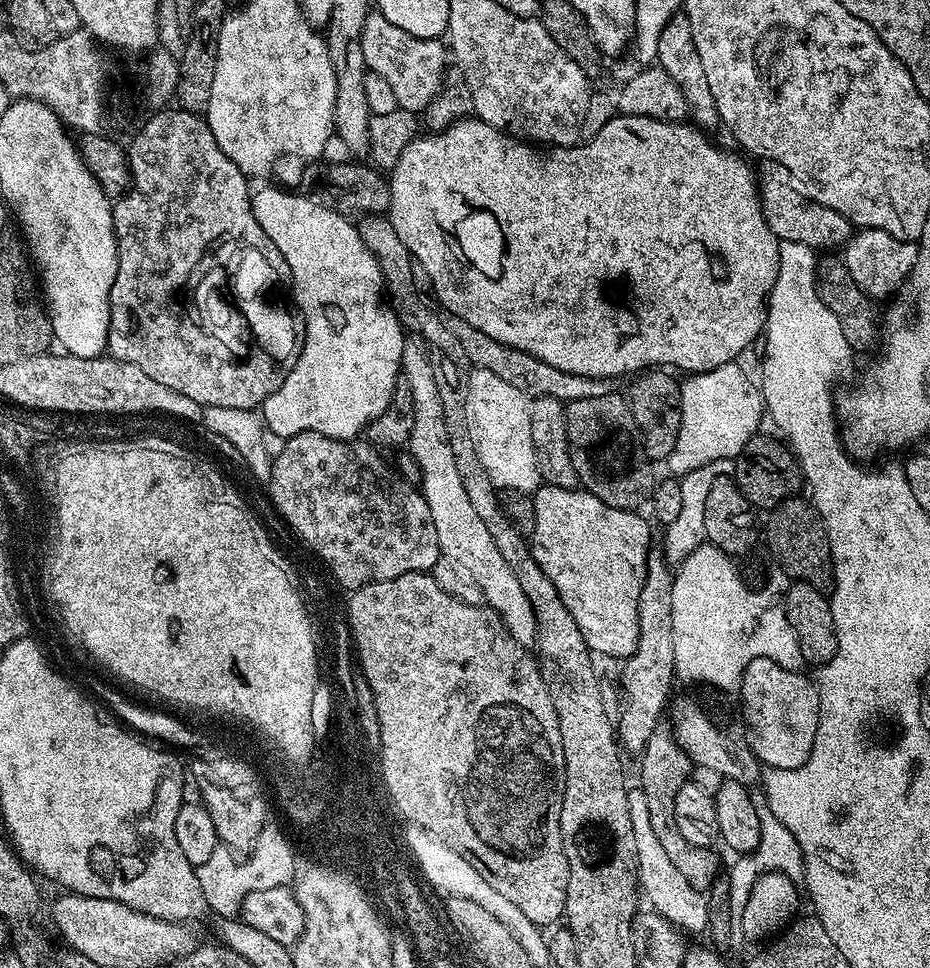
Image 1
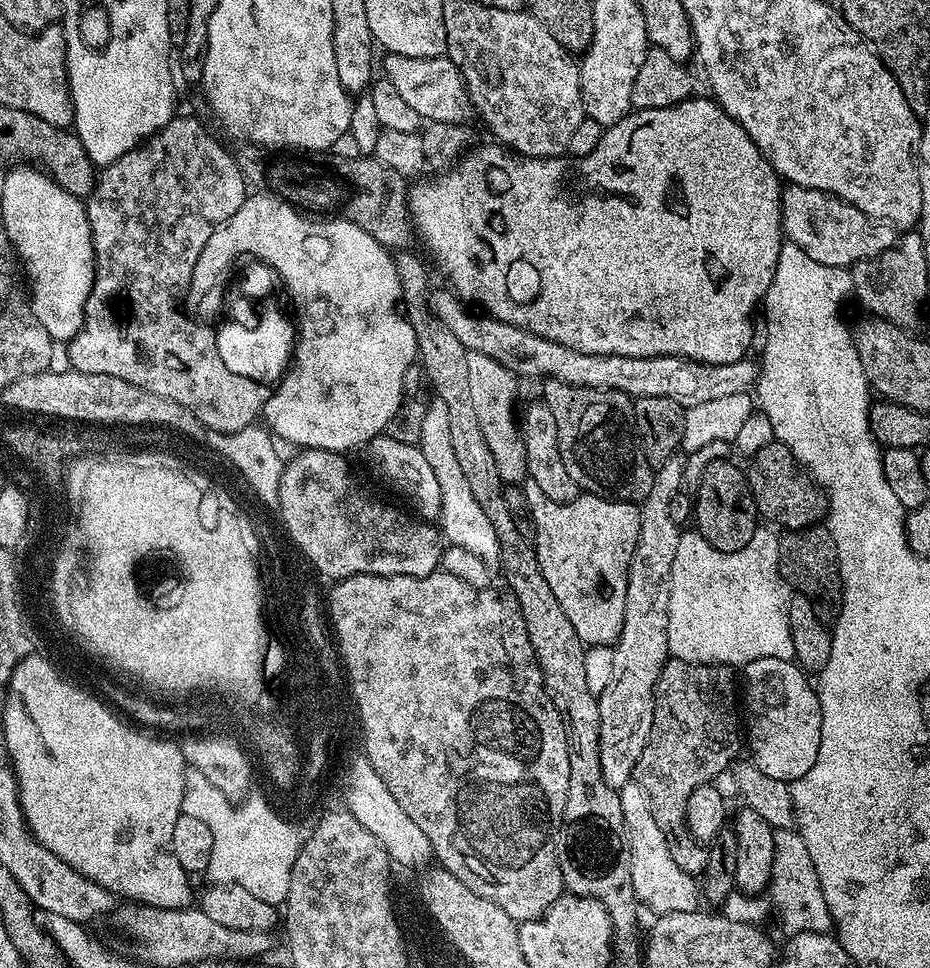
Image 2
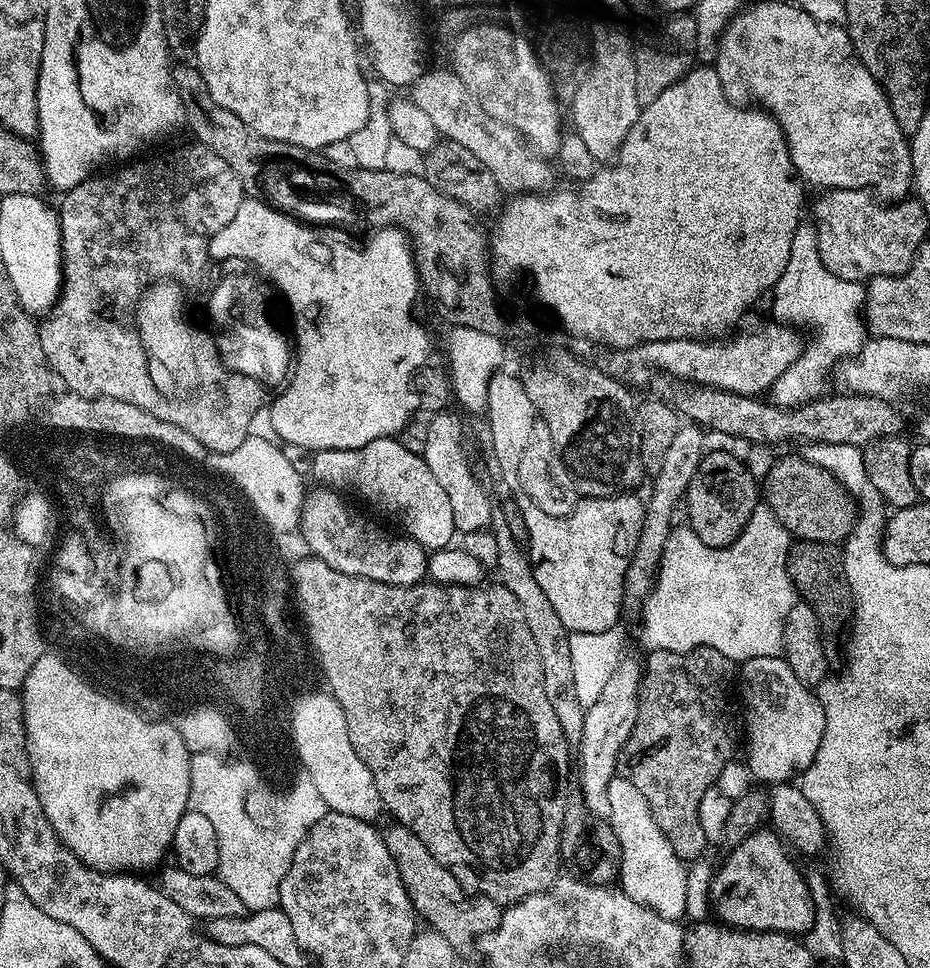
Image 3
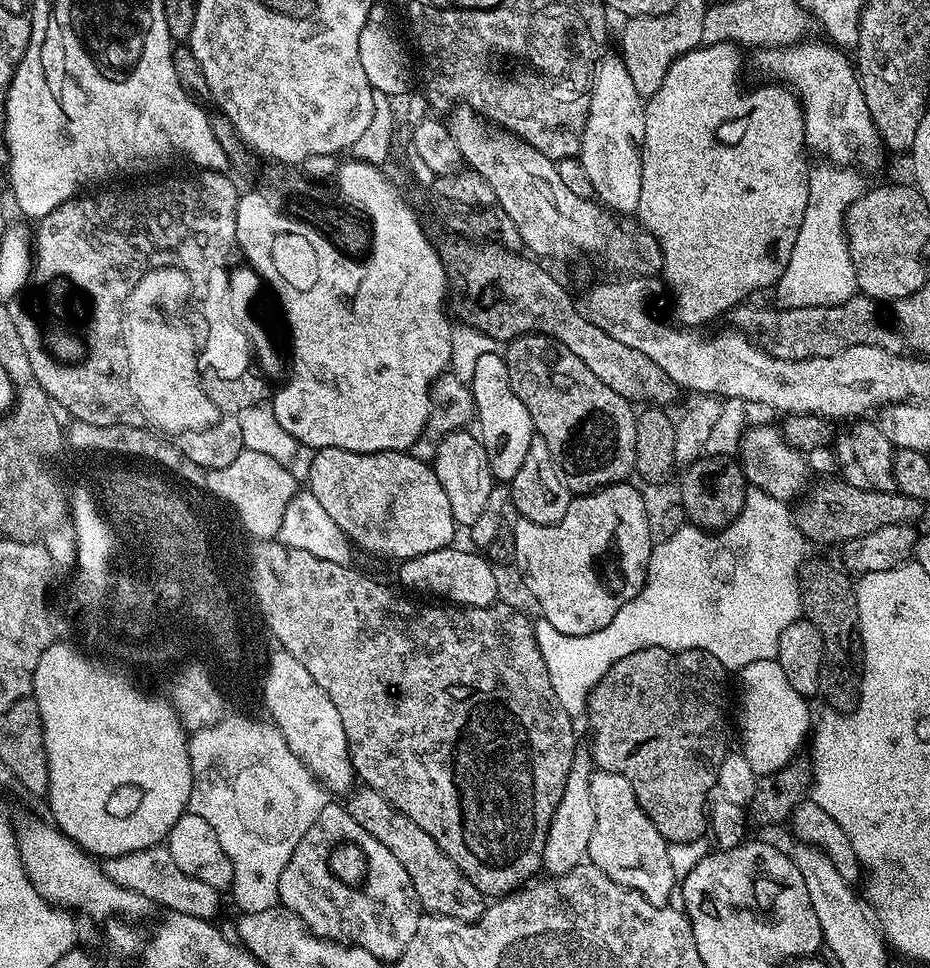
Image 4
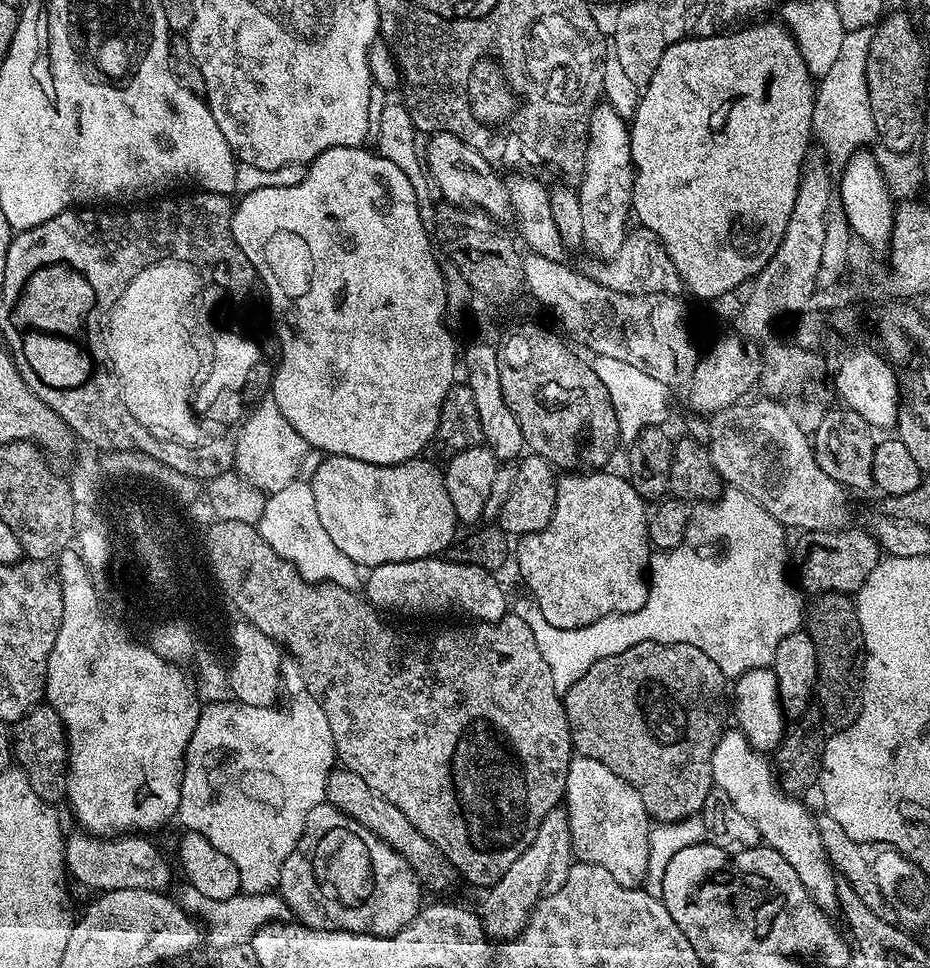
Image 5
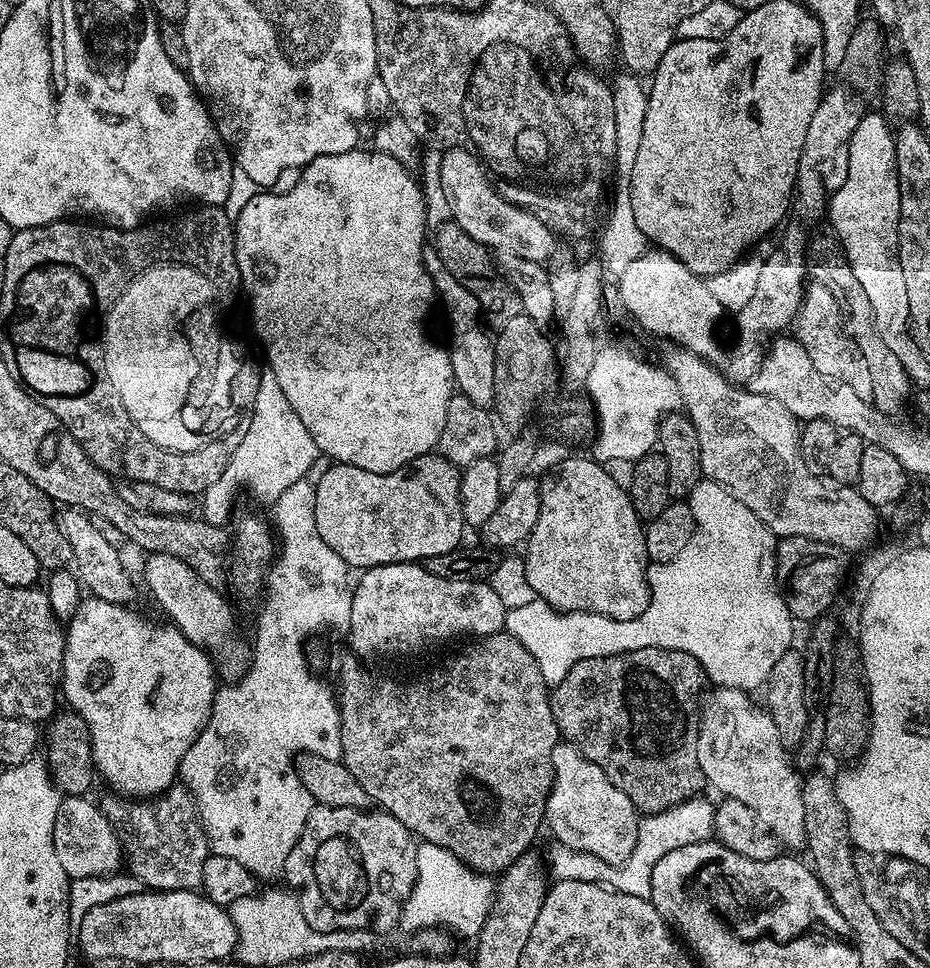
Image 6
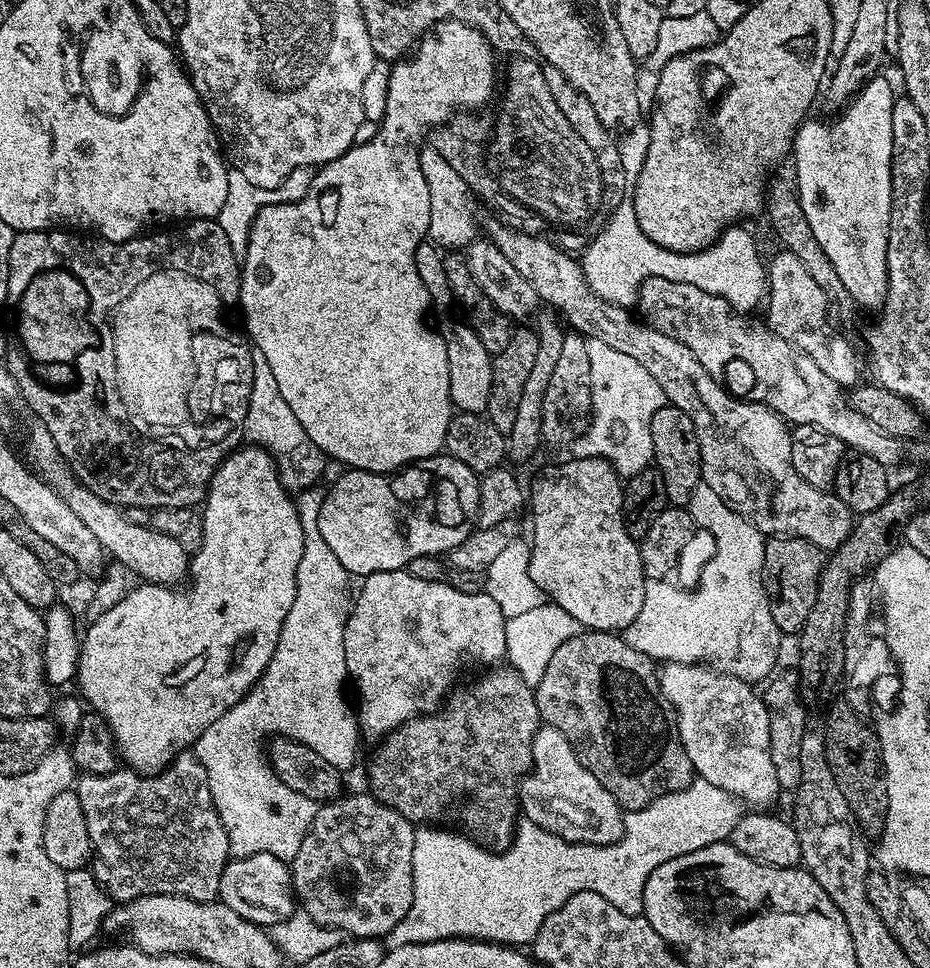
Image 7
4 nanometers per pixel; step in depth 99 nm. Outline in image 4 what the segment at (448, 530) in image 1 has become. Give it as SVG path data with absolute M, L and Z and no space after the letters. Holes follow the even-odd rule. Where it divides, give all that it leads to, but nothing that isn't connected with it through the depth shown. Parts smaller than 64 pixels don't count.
M461 430L446 434L436 446L434 469L441 482L442 489L450 500L450 511L457 525L471 526L482 515L482 510L489 501L494 485L490 462L486 450L480 444L479 435L472 430Z

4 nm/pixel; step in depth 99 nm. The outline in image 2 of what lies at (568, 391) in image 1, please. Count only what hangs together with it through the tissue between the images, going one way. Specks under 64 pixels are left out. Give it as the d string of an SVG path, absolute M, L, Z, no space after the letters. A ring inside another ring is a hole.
M433 287L428 294L428 305L430 310L434 310L438 322L442 322L442 326L449 328L453 332L454 338L458 338L458 342L462 342L462 346L467 348L469 352L478 352L486 354L488 358L494 358L496 362L510 369L513 376L517 378L540 376L539 378L551 378L558 382L566 382L570 386L614 390L633 398L641 396L674 398L674 402L678 402L685 410L698 406L702 402L710 402L713 398L724 398L726 394L748 392L758 379L758 364L751 358L729 364L703 364L698 360L687 360L681 356L630 357L622 354L606 354L605 356L582 354L578 350L572 350L570 346L562 346L558 342L547 340L546 337L534 334L525 328L510 326L510 322L502 322L493 316L481 314L466 306L465 301L461 300L455 292L447 287L444 288Z

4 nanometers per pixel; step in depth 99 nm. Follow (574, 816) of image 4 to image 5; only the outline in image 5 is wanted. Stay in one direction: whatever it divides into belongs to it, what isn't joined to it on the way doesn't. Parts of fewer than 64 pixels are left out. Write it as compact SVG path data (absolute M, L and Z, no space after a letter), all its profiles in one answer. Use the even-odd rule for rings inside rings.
M557 806L546 814L546 818L542 818L542 826L538 826L534 842L530 842L530 846L526 846L526 850L514 858L510 870L502 874L500 881L483 893L484 901L478 907L478 915L485 936L493 942L512 940L522 931L532 909L564 885L573 863L568 813L563 807Z

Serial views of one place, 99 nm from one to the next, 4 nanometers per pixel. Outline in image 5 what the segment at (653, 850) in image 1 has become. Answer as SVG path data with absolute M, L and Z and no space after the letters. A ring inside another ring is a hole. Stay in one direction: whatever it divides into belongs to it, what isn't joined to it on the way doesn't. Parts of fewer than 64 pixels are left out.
M576 754L568 764L563 803L568 813L575 859L610 870L622 886L641 887L652 860L652 832L648 829L650 817L646 806L642 806L642 798L638 798L638 790L618 778L610 766Z

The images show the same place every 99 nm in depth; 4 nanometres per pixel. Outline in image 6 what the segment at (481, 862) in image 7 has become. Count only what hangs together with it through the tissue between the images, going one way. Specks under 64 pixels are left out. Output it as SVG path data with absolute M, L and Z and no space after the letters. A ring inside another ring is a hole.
M421 843L416 849L416 884L404 901L403 927L419 930L429 926L443 926L453 933L468 936L479 933L494 899L494 880L491 875L475 872L463 864L450 850L437 844Z

